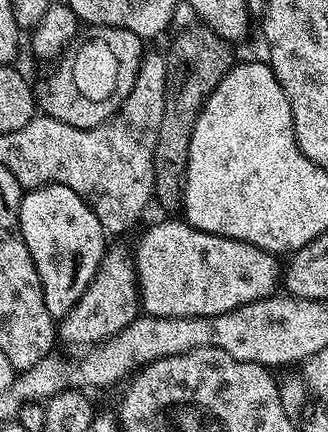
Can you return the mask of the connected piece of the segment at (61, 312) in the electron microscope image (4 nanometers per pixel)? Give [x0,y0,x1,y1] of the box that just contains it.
[20,183,106,321]

